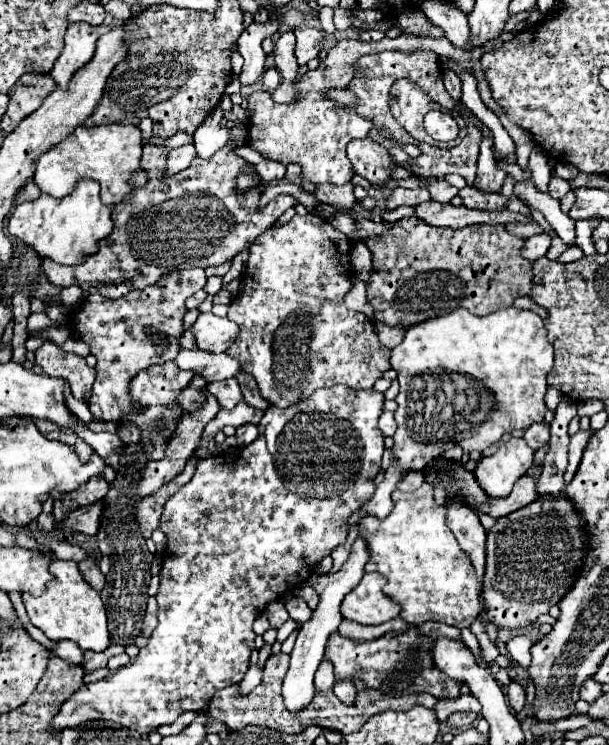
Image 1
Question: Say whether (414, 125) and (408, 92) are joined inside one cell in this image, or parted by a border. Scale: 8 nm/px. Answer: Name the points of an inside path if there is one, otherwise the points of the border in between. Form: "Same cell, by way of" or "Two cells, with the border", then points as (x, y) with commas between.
Same cell, by way of (402, 107)

